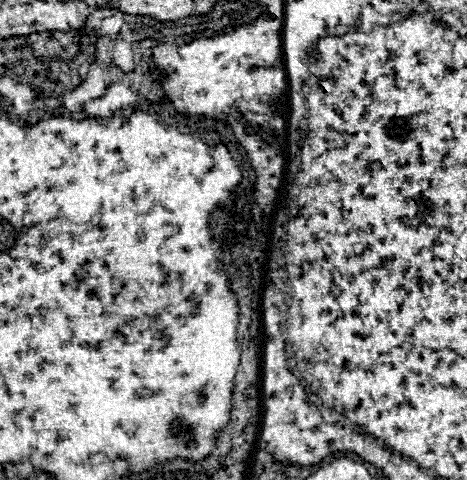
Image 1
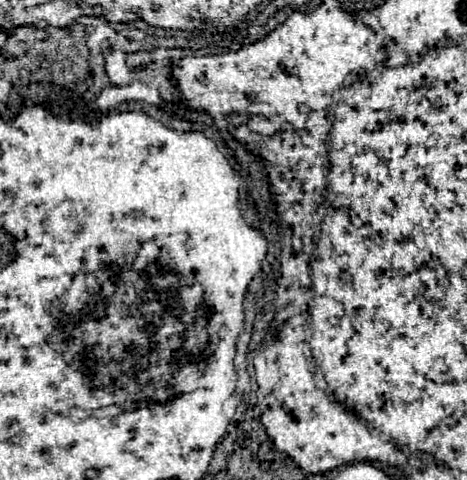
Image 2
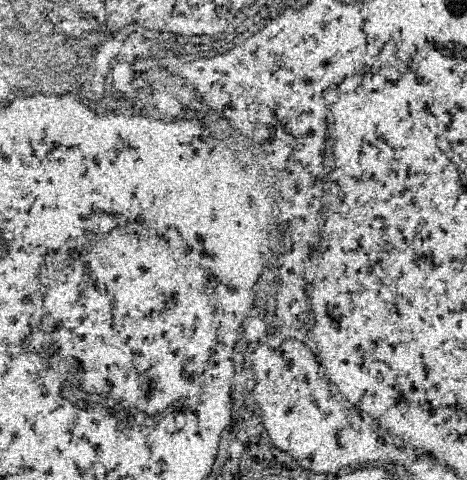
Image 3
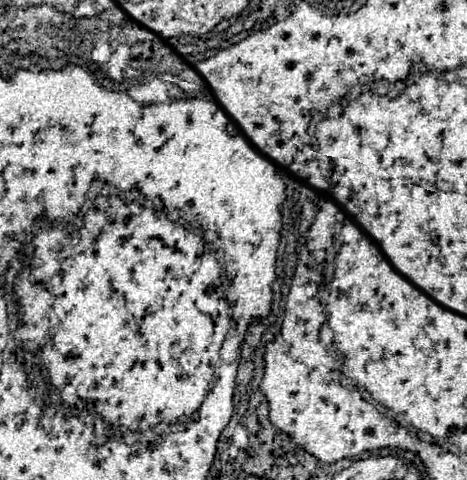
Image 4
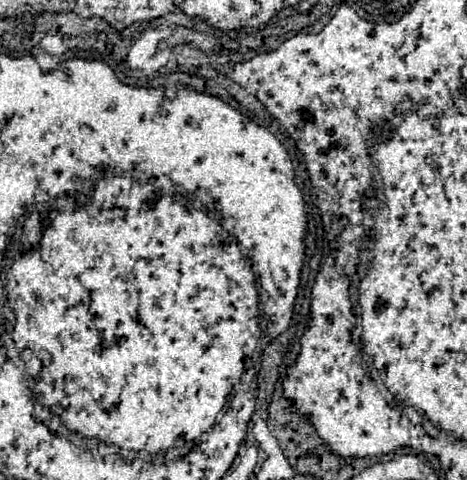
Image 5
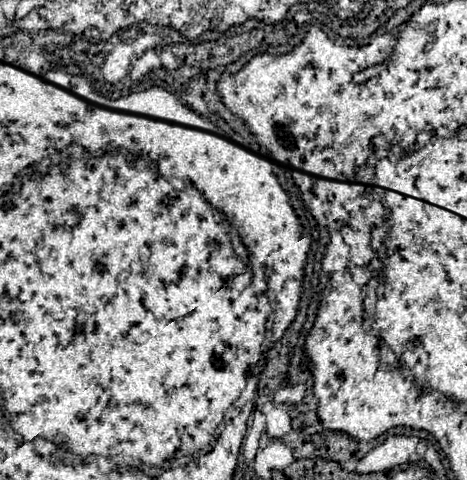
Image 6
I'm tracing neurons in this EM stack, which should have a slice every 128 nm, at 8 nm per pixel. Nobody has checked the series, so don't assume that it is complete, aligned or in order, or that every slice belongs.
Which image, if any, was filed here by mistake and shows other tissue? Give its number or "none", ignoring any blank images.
none

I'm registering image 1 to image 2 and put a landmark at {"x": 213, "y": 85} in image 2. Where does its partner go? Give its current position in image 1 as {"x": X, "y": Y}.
{"x": 223, "y": 74}

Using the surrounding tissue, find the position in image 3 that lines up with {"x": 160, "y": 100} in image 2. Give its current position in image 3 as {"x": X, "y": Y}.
{"x": 161, "y": 103}

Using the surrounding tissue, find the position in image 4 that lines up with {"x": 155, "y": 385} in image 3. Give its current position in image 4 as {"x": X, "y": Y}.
{"x": 153, "y": 378}

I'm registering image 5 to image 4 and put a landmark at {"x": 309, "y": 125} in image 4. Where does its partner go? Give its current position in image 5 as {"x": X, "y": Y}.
{"x": 354, "y": 119}

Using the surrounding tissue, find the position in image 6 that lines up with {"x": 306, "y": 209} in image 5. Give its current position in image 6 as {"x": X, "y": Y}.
{"x": 286, "y": 209}

